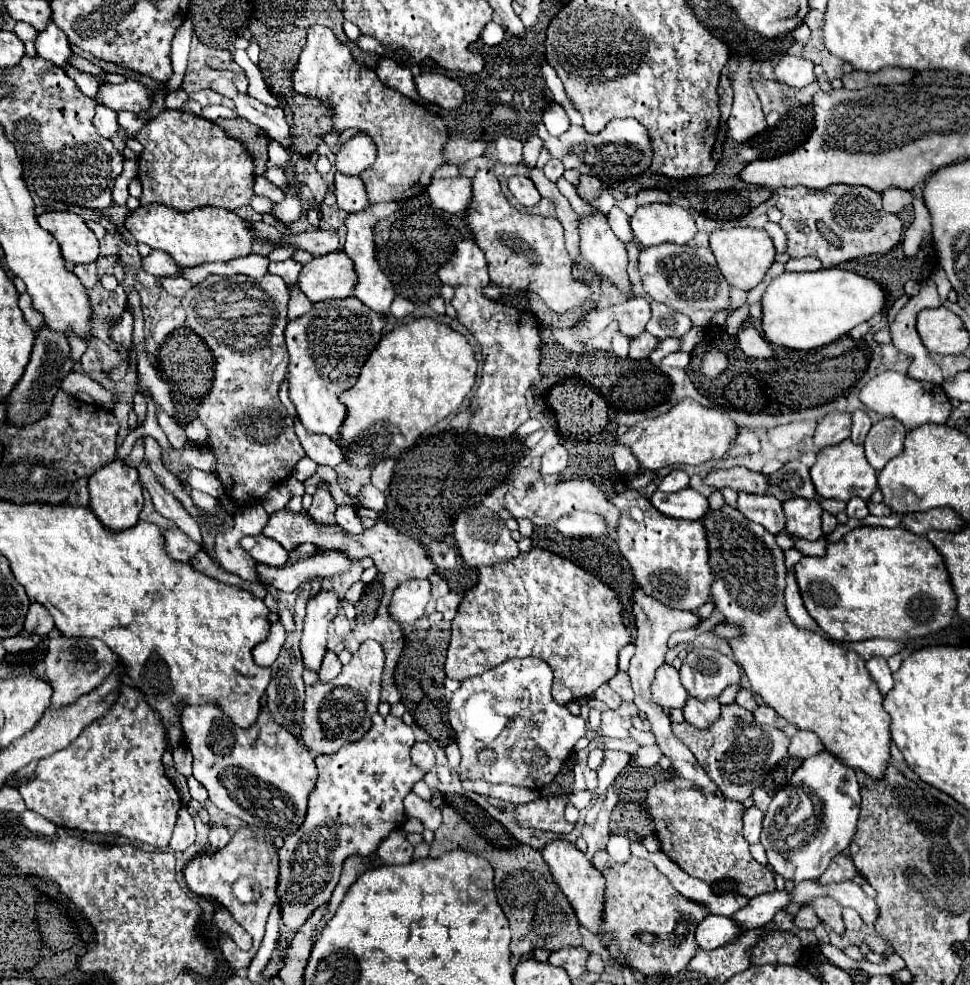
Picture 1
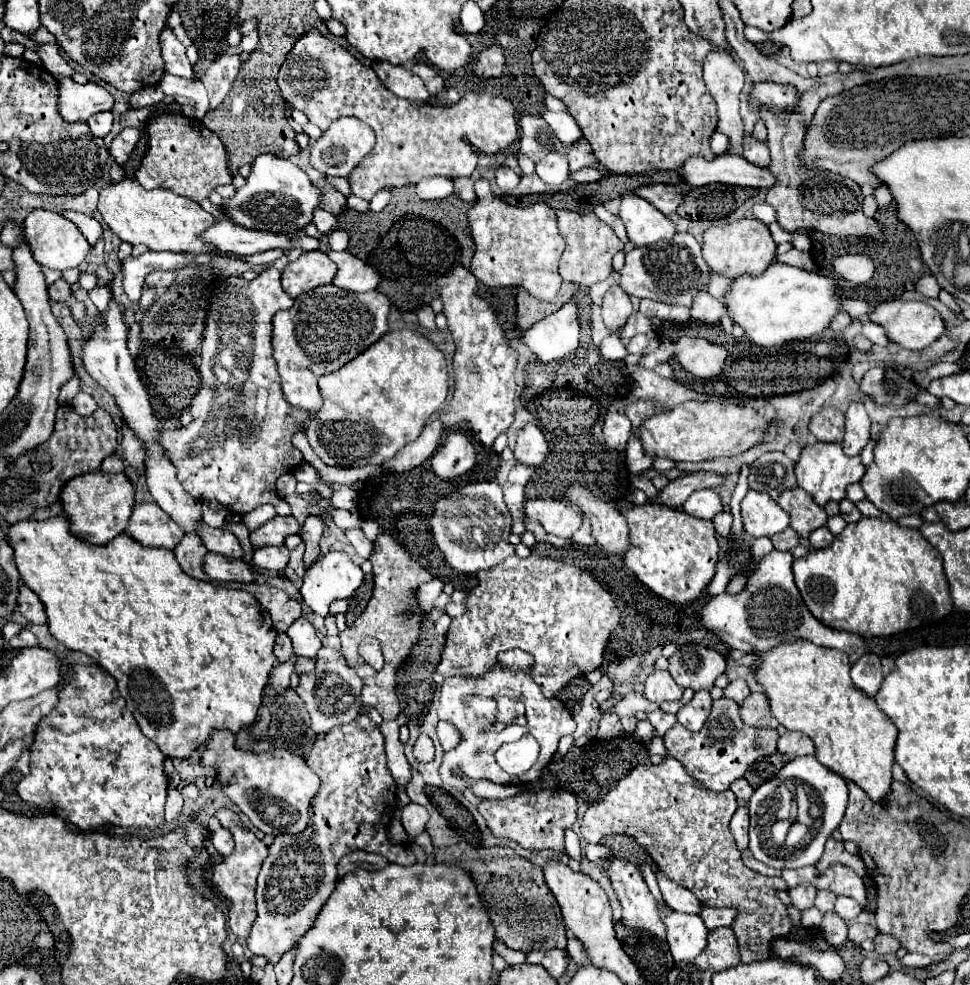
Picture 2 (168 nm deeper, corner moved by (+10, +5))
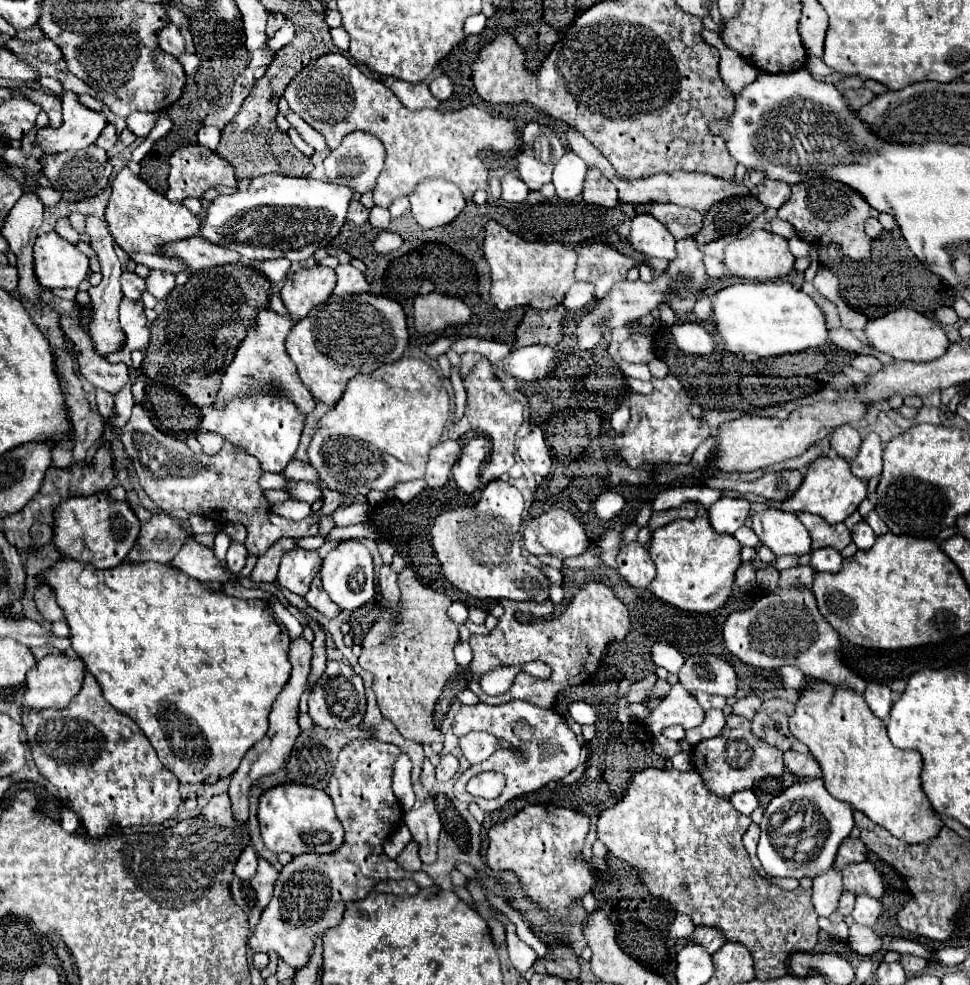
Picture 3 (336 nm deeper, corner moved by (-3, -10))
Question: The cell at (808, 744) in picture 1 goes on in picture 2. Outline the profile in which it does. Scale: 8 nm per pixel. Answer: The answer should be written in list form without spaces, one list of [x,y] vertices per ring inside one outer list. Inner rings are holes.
[[[785,731],[777,741],[777,749],[779,749],[779,753],[785,753],[789,757],[801,757],[801,755],[815,753],[813,741],[799,731]]]

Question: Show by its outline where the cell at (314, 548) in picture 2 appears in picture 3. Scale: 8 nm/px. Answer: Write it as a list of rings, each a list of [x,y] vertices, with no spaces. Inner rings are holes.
[[[318,574],[316,580],[312,582],[310,592],[304,596],[304,600],[308,602],[310,608],[318,610],[318,612],[320,612],[322,616],[326,616],[326,618],[336,618],[336,616],[342,612],[342,610],[336,608],[336,604],[330,600],[330,596],[326,596],[326,592],[324,592],[324,588],[322,588],[322,584],[320,584],[320,574]]]

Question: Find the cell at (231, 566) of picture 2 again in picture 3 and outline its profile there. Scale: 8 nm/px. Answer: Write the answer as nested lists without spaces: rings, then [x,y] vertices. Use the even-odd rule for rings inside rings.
[[[194,536],[186,538],[186,544],[182,544],[182,550],[178,556],[168,564],[172,568],[178,568],[190,578],[196,580],[220,580],[222,584],[234,582],[236,576],[222,568],[214,556],[214,552],[194,540]]]

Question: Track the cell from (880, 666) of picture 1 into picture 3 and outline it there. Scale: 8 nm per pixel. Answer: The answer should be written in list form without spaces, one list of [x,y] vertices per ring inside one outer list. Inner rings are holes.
[[[870,682],[864,690],[864,700],[868,704],[868,708],[882,720],[888,718],[890,708],[892,708],[892,698],[890,698],[890,688],[884,684],[876,684]]]

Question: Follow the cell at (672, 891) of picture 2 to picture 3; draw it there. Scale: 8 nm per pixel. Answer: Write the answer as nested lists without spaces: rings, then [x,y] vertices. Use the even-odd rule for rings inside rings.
[[[678,914],[678,916],[674,918],[674,922],[670,924],[670,928],[668,928],[668,934],[670,934],[674,940],[686,938],[686,936],[692,934],[692,932],[694,932],[694,922],[692,922],[688,916],[684,916],[684,914]]]

